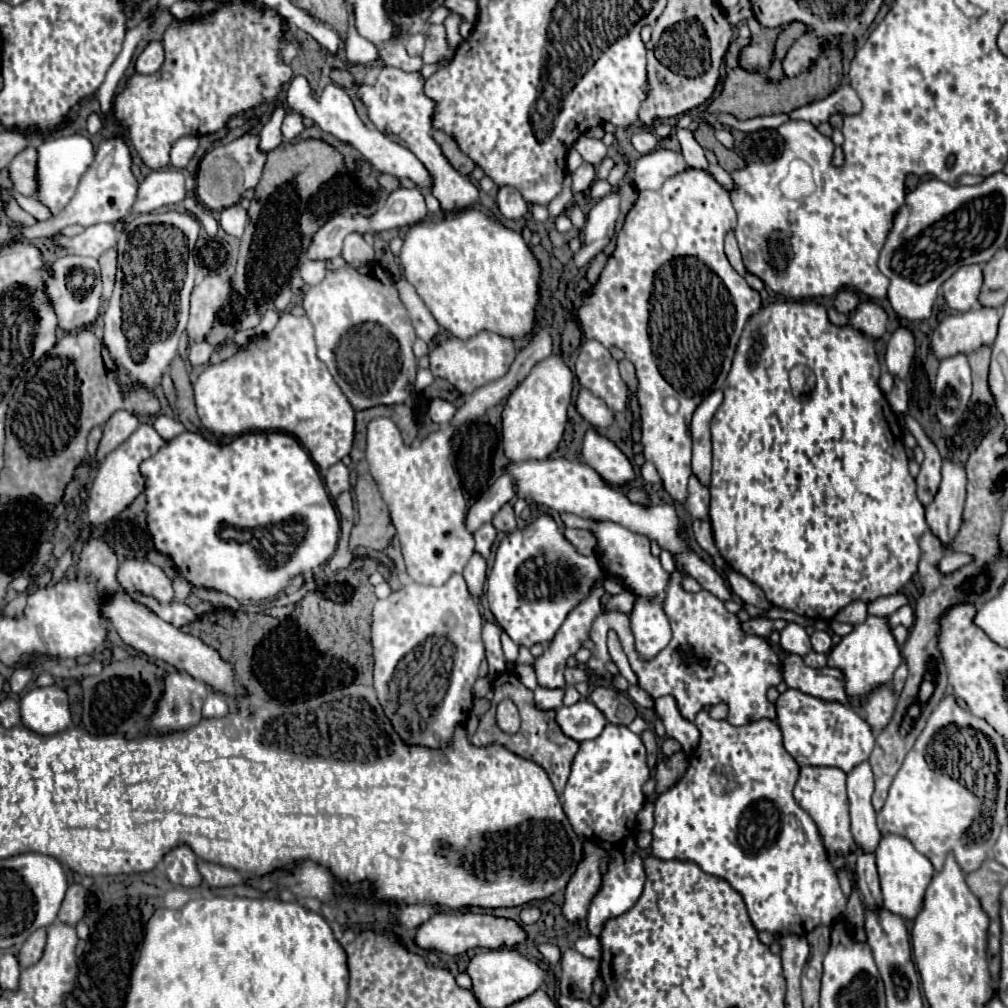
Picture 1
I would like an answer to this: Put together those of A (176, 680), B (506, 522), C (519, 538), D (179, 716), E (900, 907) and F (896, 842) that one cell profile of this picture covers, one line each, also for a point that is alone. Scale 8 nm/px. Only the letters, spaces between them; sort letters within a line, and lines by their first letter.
A D
B
C
E F

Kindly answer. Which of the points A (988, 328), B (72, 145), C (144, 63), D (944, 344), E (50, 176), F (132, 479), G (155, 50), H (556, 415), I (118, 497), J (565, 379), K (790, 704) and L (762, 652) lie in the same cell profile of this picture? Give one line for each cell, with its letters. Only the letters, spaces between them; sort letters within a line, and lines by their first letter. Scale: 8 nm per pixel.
A D
B E
C G
F I
H J
K
L

